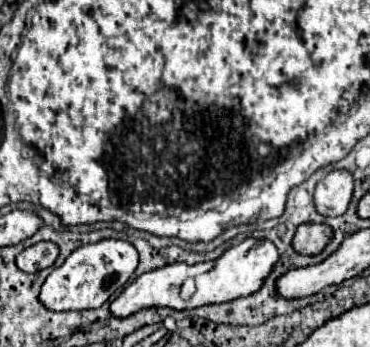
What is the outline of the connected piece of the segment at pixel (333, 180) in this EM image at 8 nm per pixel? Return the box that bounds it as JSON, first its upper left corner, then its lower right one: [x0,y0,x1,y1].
[315,169,353,217]

